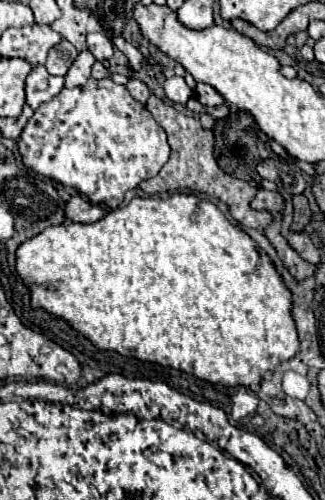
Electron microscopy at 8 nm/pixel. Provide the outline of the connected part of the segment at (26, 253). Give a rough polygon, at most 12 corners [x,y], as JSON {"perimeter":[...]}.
{"perimeter":[[196,194],[18,248],[96,348],[258,392],[300,350],[274,262]]}

